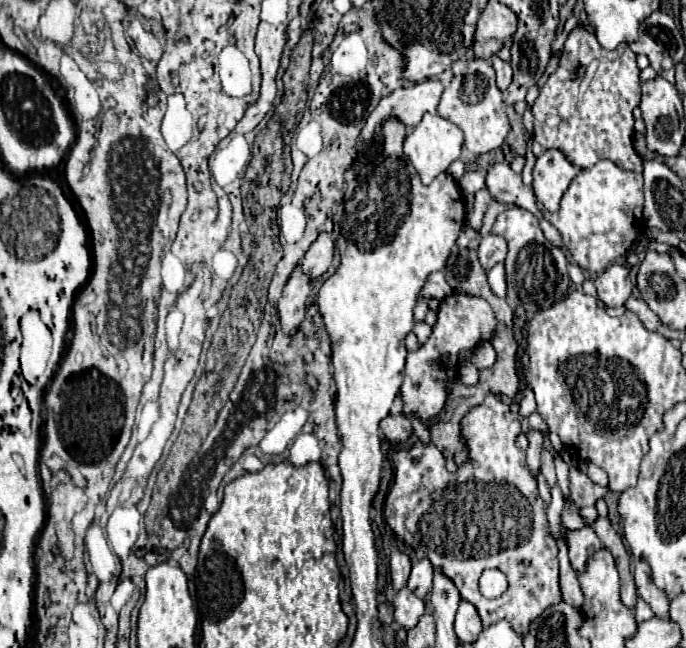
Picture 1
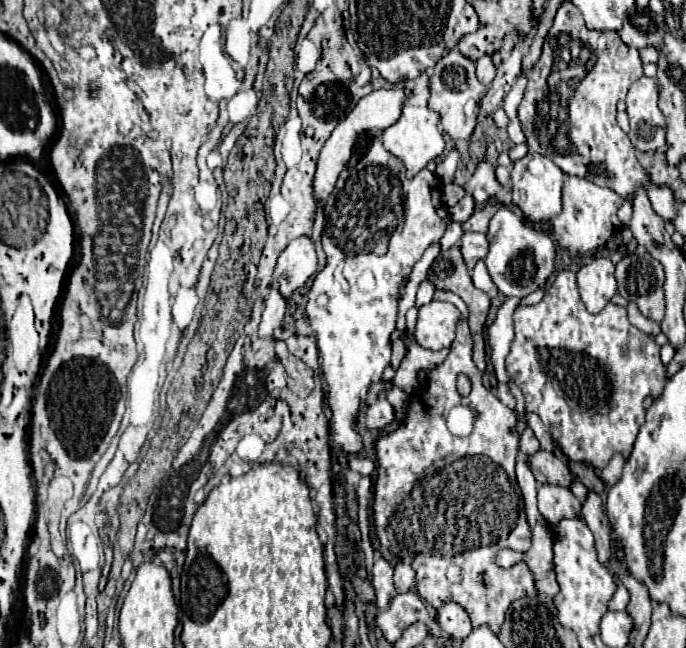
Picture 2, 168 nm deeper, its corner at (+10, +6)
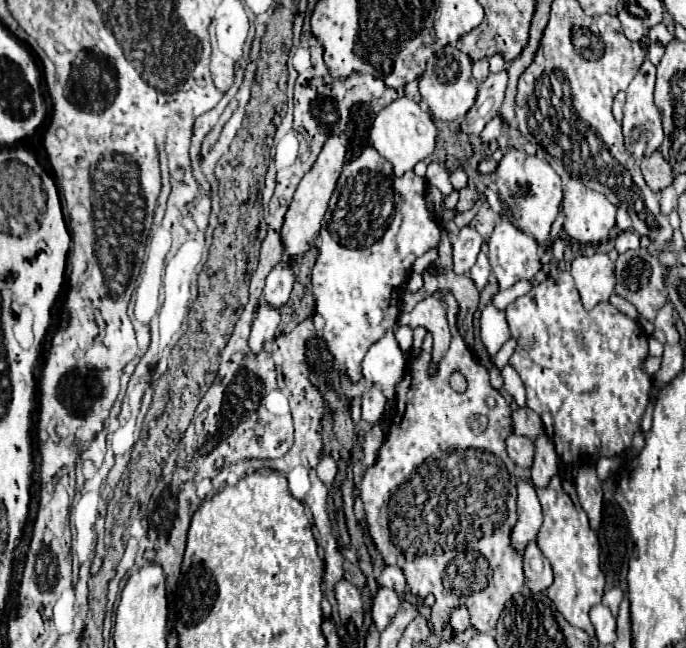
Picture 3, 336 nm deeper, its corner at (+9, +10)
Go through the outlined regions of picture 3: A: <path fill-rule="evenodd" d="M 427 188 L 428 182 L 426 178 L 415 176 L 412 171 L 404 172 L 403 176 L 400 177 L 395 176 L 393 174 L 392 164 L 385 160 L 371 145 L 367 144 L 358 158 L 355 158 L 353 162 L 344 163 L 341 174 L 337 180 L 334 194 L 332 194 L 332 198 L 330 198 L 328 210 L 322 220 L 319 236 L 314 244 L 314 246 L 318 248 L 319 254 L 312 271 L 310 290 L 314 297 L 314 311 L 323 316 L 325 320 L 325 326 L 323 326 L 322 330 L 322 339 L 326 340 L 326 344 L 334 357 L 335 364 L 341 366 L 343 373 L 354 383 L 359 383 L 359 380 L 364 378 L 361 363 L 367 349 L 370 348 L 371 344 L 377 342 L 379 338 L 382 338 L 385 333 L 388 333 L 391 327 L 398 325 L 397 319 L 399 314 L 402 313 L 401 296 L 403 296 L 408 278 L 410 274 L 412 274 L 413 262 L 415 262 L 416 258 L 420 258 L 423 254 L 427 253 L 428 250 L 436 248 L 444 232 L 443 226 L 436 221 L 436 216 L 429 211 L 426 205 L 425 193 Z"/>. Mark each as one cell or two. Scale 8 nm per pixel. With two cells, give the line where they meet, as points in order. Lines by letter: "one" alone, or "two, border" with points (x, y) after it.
A: one

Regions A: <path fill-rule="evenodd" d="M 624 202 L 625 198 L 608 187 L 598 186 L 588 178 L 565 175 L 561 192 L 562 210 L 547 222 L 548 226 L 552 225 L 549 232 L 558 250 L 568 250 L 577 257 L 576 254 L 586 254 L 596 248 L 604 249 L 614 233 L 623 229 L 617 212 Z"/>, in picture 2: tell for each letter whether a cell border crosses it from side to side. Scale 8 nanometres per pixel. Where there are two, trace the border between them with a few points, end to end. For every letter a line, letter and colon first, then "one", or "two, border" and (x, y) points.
A: one

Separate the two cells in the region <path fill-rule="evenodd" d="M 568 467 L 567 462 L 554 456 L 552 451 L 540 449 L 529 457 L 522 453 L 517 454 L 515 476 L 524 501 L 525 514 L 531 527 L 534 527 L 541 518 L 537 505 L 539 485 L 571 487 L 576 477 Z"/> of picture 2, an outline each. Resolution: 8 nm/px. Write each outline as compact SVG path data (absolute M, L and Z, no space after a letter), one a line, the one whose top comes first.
M540 449L536 454L527 457L527 460L539 485L571 487L576 481L575 474L568 468L567 462L554 456L552 451Z
M517 454L515 476L517 479L517 486L519 486L521 491L521 498L523 498L524 501L525 514L527 514L528 523L531 527L534 527L536 522L539 522L539 519L541 518L537 505L537 490L539 483L530 469L525 454Z

